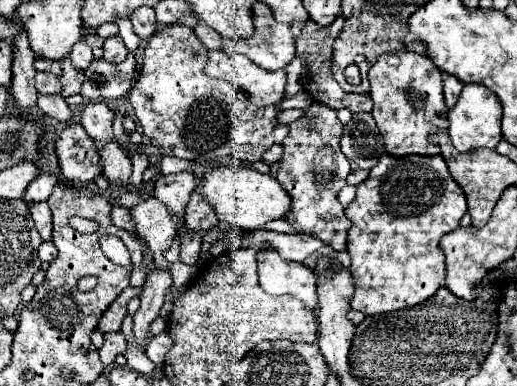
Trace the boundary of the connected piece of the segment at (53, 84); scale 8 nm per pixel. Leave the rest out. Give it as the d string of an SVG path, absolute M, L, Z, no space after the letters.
M36 73L36 89L40 95L58 95L62 91L62 85L52 73Z

